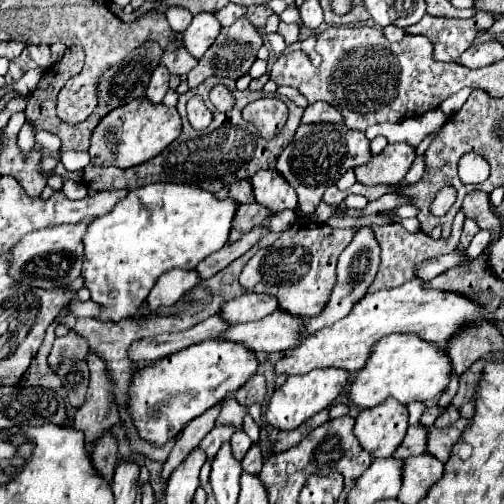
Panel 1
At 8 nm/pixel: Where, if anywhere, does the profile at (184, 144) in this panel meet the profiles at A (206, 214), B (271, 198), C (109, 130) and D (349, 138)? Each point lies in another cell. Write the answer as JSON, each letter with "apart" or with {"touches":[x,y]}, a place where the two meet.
{"A":{"touches":[174,182]},"B":{"touches":[262,169]},"C":{"touches":[155,155]},"D":{"touches":[286,145]}}

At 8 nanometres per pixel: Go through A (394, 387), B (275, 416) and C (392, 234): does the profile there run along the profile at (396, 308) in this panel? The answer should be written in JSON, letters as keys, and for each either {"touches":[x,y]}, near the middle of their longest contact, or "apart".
{"A":{"touches":[397,333]},"B":{"touches":[323,367]},"C":{"touches":[390,288]}}

